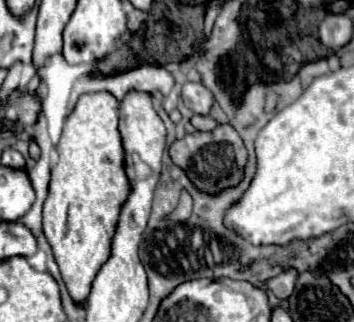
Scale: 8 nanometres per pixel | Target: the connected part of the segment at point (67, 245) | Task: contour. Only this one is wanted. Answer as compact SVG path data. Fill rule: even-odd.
M109 91L85 93L79 97L73 113L67 117L57 151L59 163L51 171L49 195L43 205L43 233L53 249L55 261L67 285L71 299L79 305L85 305L87 295L91 291L91 283L99 271L99 267L111 255L111 239L117 229L119 211L131 193L131 183L125 173L125 151L121 145L119 125L119 101Z

